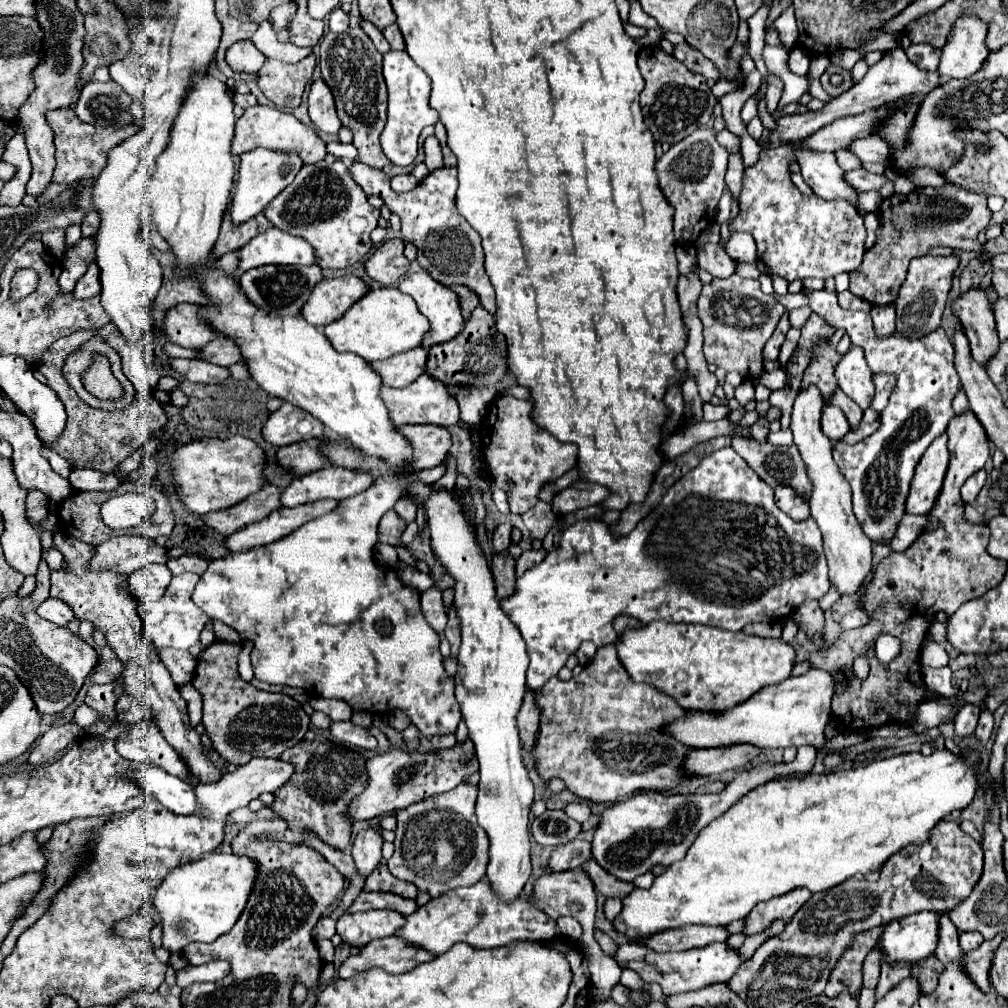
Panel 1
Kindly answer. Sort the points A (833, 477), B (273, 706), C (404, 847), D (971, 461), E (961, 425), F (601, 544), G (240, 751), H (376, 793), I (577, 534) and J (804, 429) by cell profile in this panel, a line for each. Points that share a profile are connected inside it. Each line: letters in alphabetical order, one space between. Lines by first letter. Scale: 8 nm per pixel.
A J
B G
C
D E
F I
H

